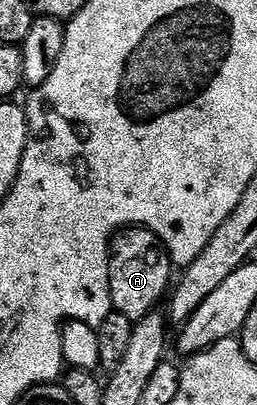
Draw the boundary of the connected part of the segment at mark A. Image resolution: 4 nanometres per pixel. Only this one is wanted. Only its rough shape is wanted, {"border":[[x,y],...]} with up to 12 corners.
{"border":[[150,229],[109,242],[113,312],[142,321],[175,266]]}

